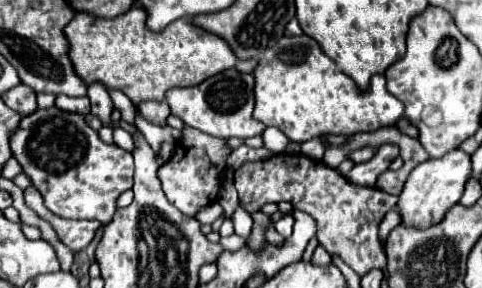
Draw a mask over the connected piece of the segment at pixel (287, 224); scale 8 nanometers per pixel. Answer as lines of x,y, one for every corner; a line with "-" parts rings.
285,214
279,222
275,222
275,230
277,230
281,236
289,238
291,232
293,232
293,216
291,216
291,214

